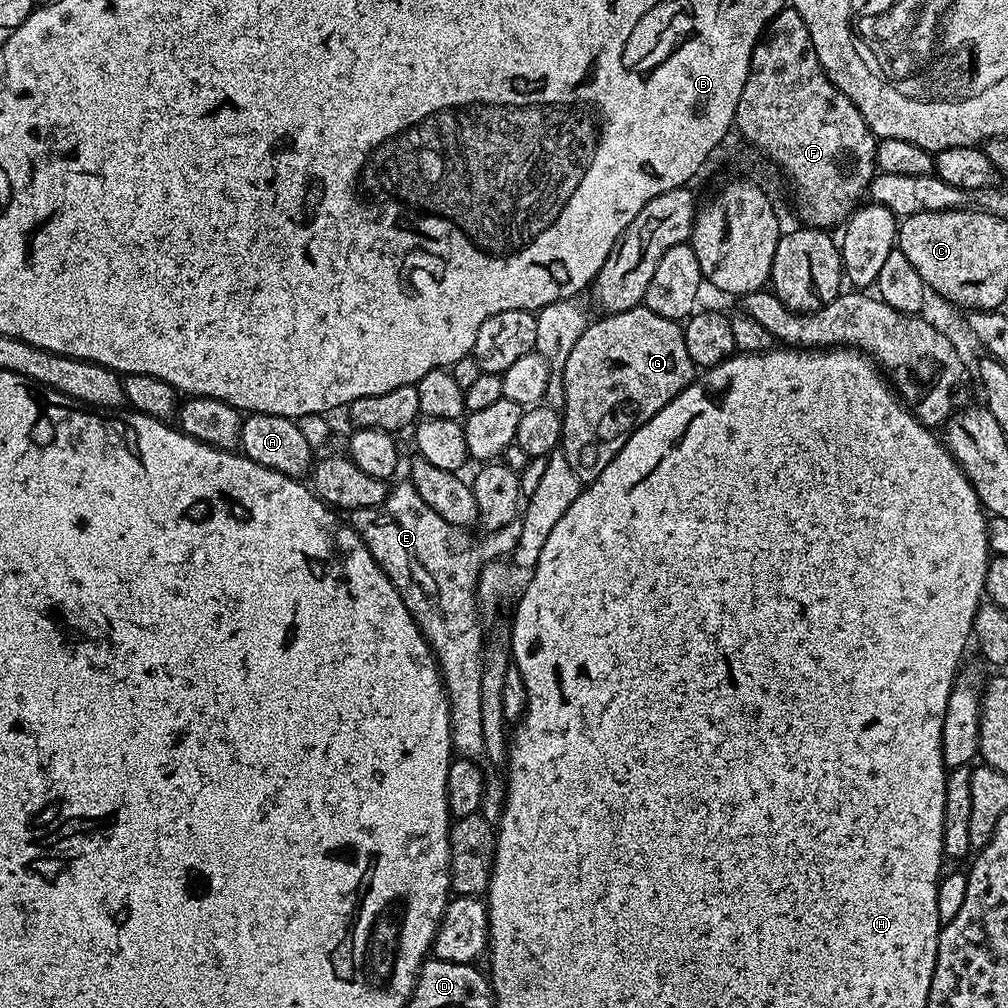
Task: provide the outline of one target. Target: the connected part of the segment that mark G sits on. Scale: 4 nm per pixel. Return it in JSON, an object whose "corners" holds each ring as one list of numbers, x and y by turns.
{"corners":[[643,306,610,312,599,318,601,320,593,319,582,338,574,342,563,370,562,451,566,462,570,462,570,470,578,474,581,482,597,480,628,439,679,392,686,390,698,372,690,358,690,350,686,350,683,327,677,321,662,318,662,314,654,314,654,310]]}

